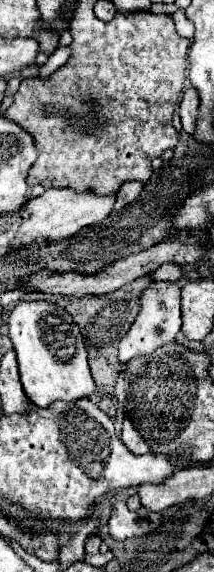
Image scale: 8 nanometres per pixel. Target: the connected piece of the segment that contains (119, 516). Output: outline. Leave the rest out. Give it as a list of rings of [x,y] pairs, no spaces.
[[[115,502],[107,524],[113,540],[127,540],[127,538],[139,538],[155,530],[159,522],[161,522],[161,514],[157,512],[149,512],[143,506],[137,512],[131,512],[125,502]]]

